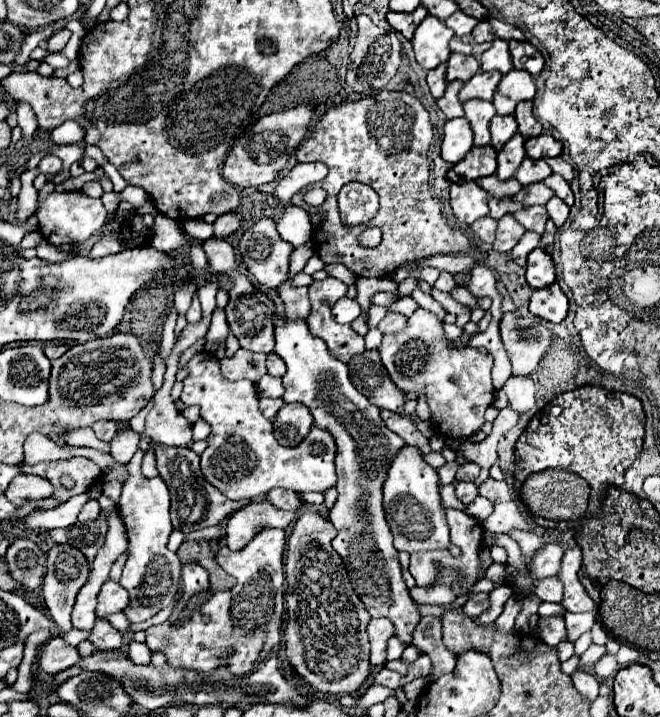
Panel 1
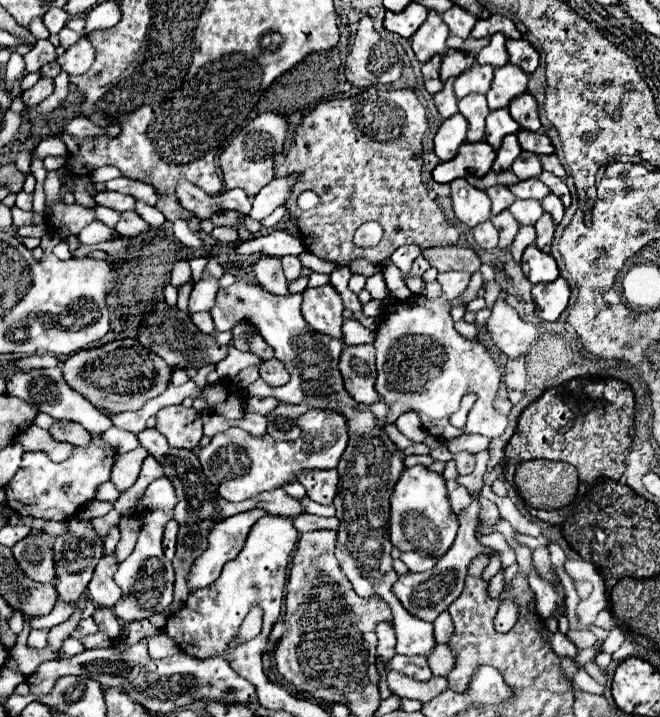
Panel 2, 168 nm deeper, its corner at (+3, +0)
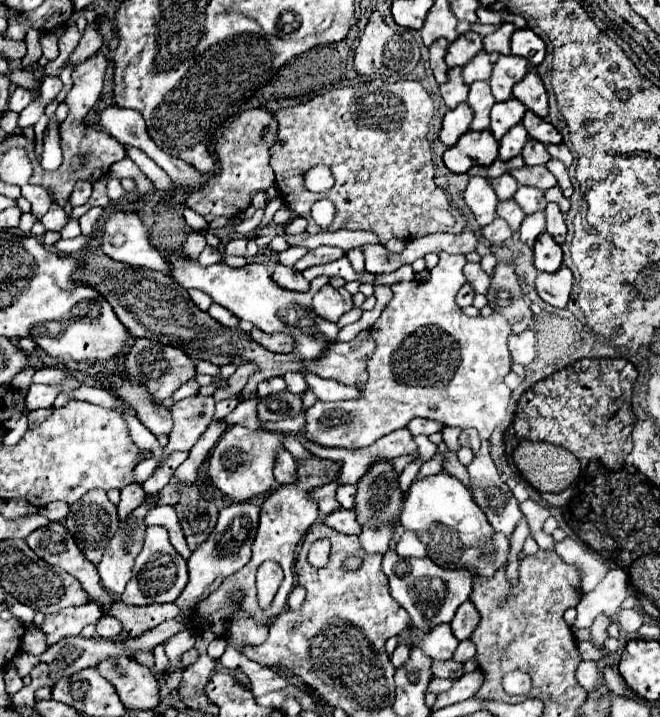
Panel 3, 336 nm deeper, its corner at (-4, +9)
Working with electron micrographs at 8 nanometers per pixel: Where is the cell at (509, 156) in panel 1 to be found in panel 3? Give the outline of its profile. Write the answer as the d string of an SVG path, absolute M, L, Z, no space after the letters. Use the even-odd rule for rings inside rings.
M521 124L513 126L513 128L499 140L499 158L501 158L501 160L511 160L511 158L519 156L527 140L529 140L527 130L525 130Z

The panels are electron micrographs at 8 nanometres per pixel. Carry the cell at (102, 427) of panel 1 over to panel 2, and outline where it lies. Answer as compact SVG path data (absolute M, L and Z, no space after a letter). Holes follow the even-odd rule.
M54 367L54 369L34 369L30 373L22 373L22 371L14 371L10 381L6 381L6 393L20 397L28 403L34 403L34 407L42 413L52 415L54 419L68 419L68 421L76 421L80 423L86 431L90 433L104 433L108 427L112 427L112 421L108 415L104 415L100 409L96 409L92 403L88 403L88 399L84 399L80 393L72 391L72 387L64 381L62 377L62 369Z

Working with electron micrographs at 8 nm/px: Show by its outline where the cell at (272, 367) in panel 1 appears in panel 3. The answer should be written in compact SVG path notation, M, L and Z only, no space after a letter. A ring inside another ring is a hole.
M287 372L283 378L285 378L287 390L291 394L303 394L307 390L307 384L305 384L305 378L301 372Z

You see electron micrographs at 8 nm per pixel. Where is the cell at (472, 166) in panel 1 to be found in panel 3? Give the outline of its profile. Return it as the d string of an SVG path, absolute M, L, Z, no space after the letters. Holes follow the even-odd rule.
M489 130L483 132L465 132L459 142L445 150L443 160L445 166L455 174L465 174L471 166L481 164L489 166L497 158L499 142L493 138Z

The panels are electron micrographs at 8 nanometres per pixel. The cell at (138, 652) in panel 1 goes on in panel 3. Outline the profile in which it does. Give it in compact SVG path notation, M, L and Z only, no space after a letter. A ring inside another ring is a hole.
M51 522L51 524L43 526L43 528L33 530L33 532L27 536L25 542L27 542L27 546L29 546L39 558L43 558L47 564L51 564L51 566L55 566L55 568L63 568L65 572L69 572L71 576L75 576L75 578L83 584L83 588L85 588L85 592L89 594L89 598L91 598L93 602L97 602L100 607L107 608L113 604L111 594L105 592L103 586L99 586L97 568L95 568L91 562L83 560L83 554L79 552L73 536L71 536L59 522Z

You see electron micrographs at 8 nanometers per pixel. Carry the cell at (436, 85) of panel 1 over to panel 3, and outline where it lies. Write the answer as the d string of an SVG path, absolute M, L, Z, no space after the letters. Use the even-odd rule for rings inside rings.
M437 40L431 44L431 70L433 70L433 76L439 84L447 82L447 64L445 64L445 52L447 52L449 44L447 40Z

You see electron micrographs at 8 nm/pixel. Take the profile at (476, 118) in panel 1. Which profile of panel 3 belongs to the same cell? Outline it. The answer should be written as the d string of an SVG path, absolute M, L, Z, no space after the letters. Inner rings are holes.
M477 82L469 86L467 104L473 108L475 118L471 122L471 130L489 130L489 110L495 104L489 82Z

